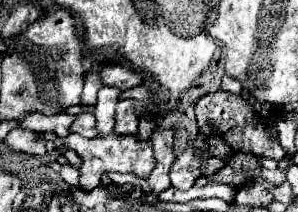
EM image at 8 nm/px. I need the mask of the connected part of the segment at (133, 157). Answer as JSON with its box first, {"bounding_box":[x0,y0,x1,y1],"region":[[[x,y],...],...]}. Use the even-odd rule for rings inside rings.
{"bounding_box":[55,135,155,193],"region":[[[67,135],[67,137],[55,137],[55,147],[67,147],[73,149],[77,155],[81,155],[81,167],[79,167],[79,189],[89,193],[99,185],[103,171],[115,171],[115,173],[133,173],[137,177],[147,179],[151,169],[155,167],[153,147],[151,141],[139,141],[135,135],[103,135],[95,139],[85,139],[81,135]]]}

